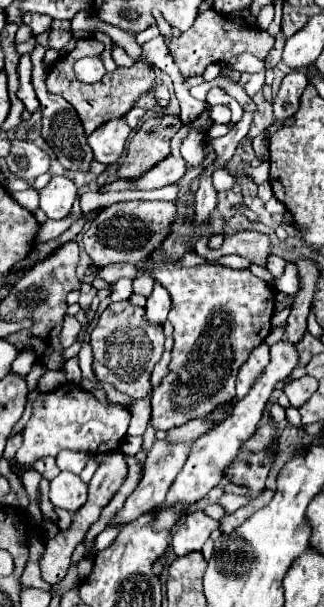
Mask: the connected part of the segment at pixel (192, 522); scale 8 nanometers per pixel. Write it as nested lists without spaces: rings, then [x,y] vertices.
[[[201,510],[187,514],[187,520],[172,533],[171,546],[177,556],[201,550],[203,542],[217,530],[217,520],[211,520]]]

